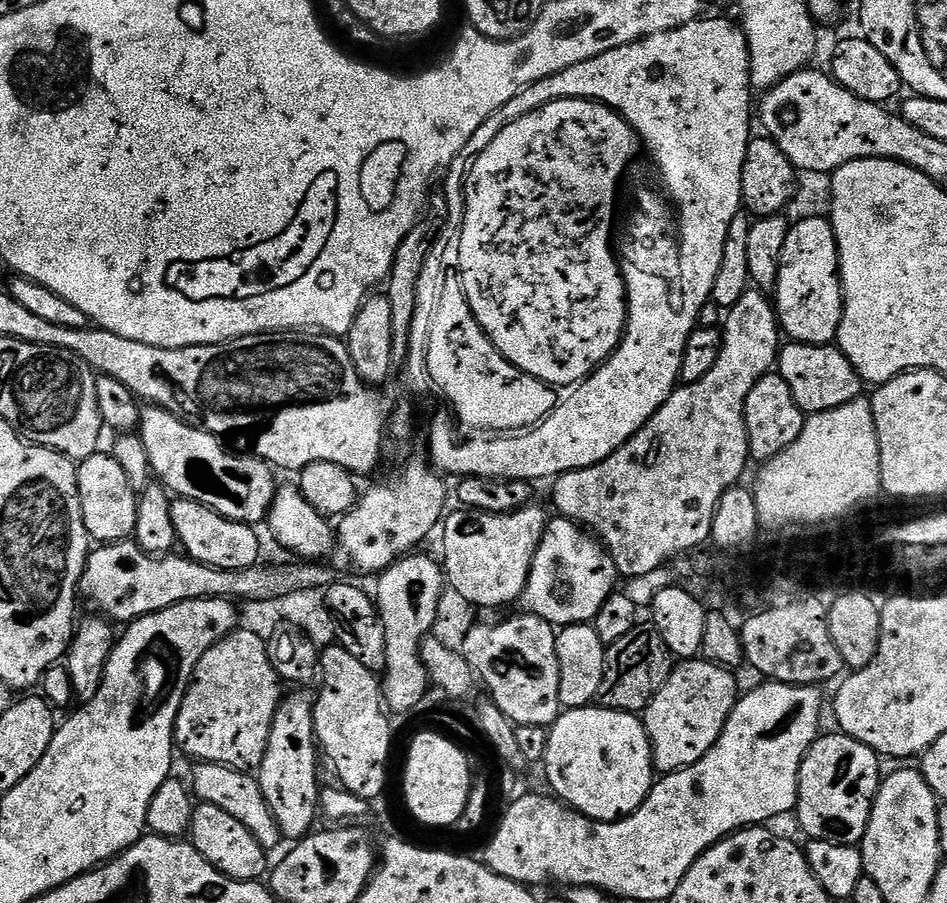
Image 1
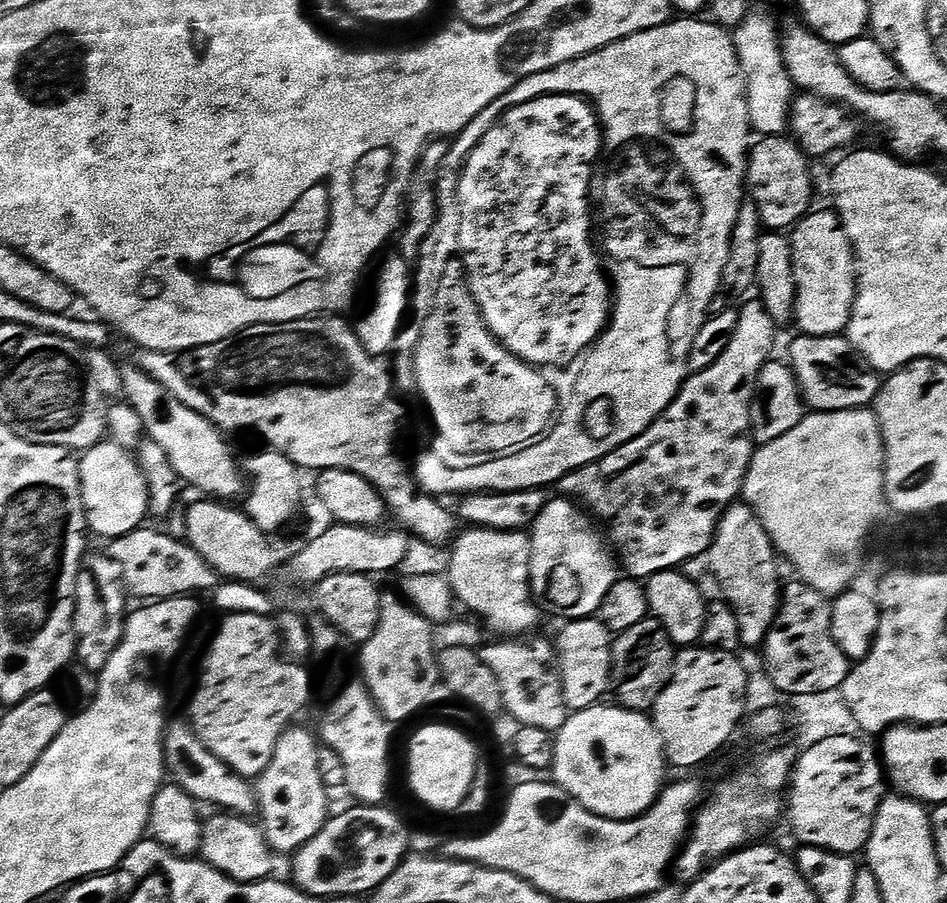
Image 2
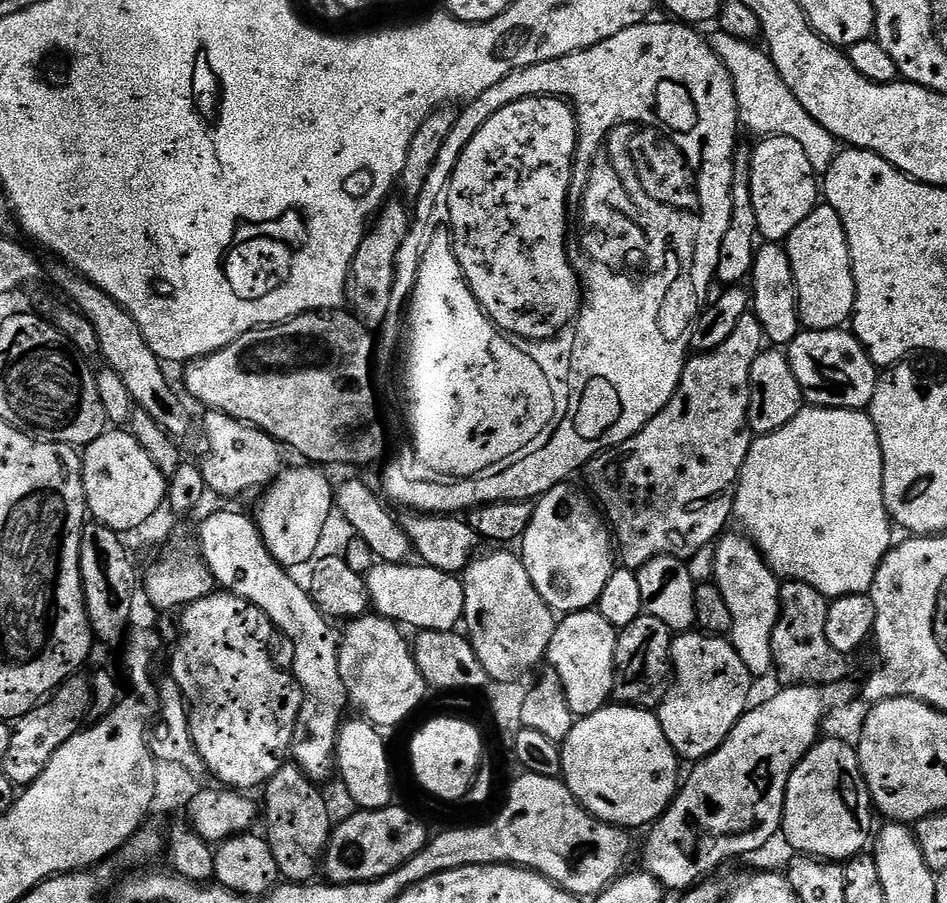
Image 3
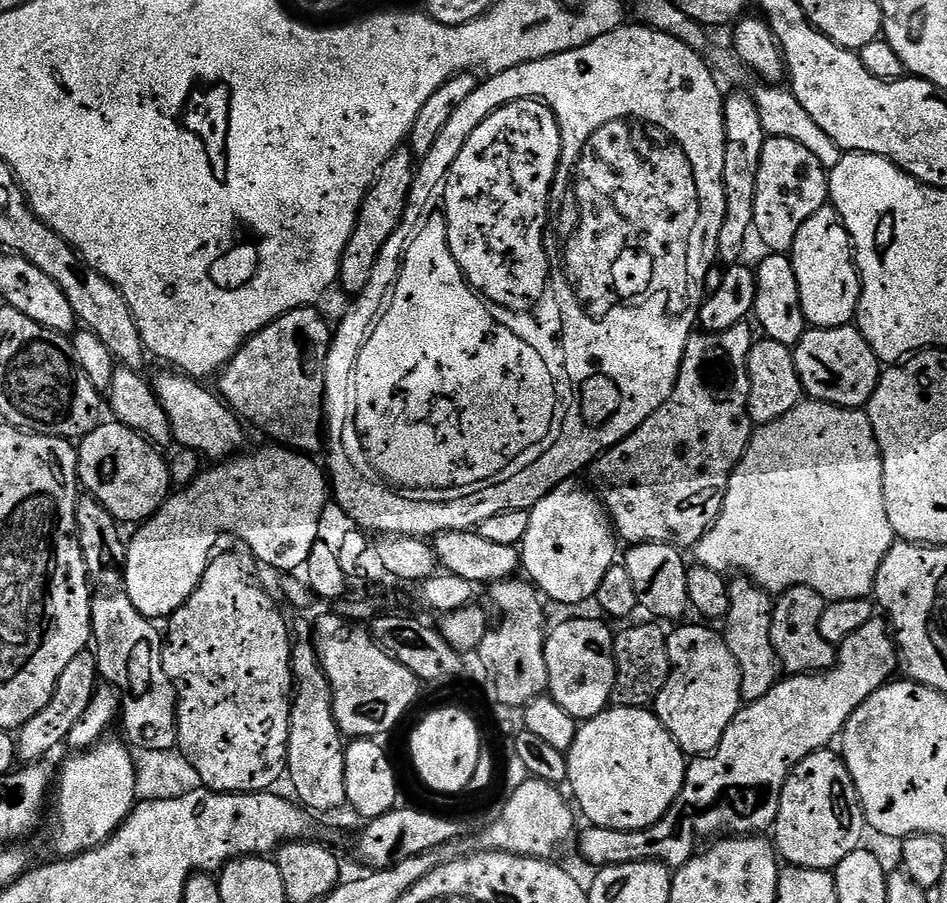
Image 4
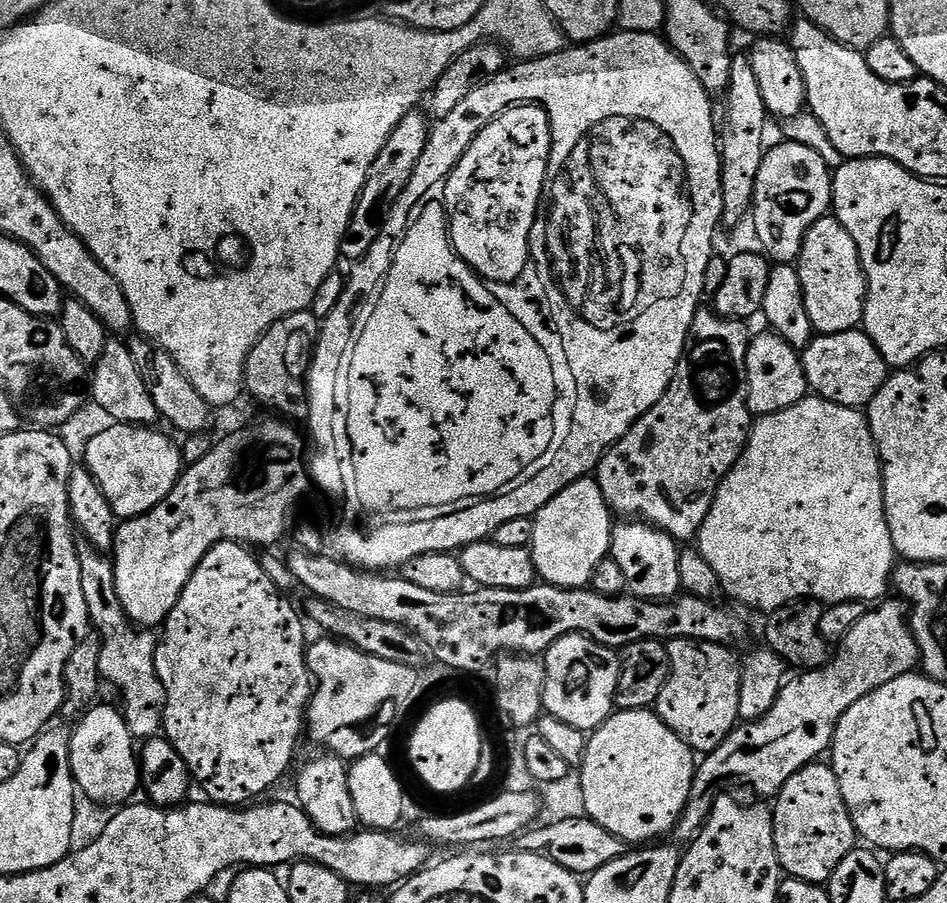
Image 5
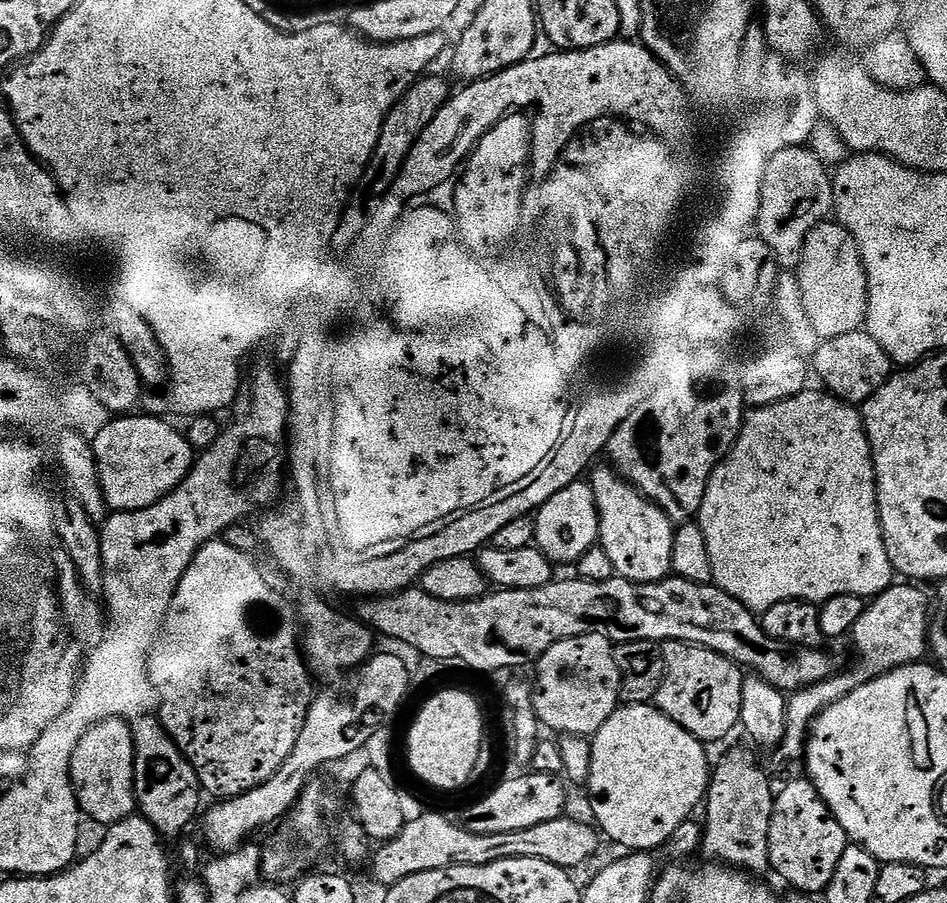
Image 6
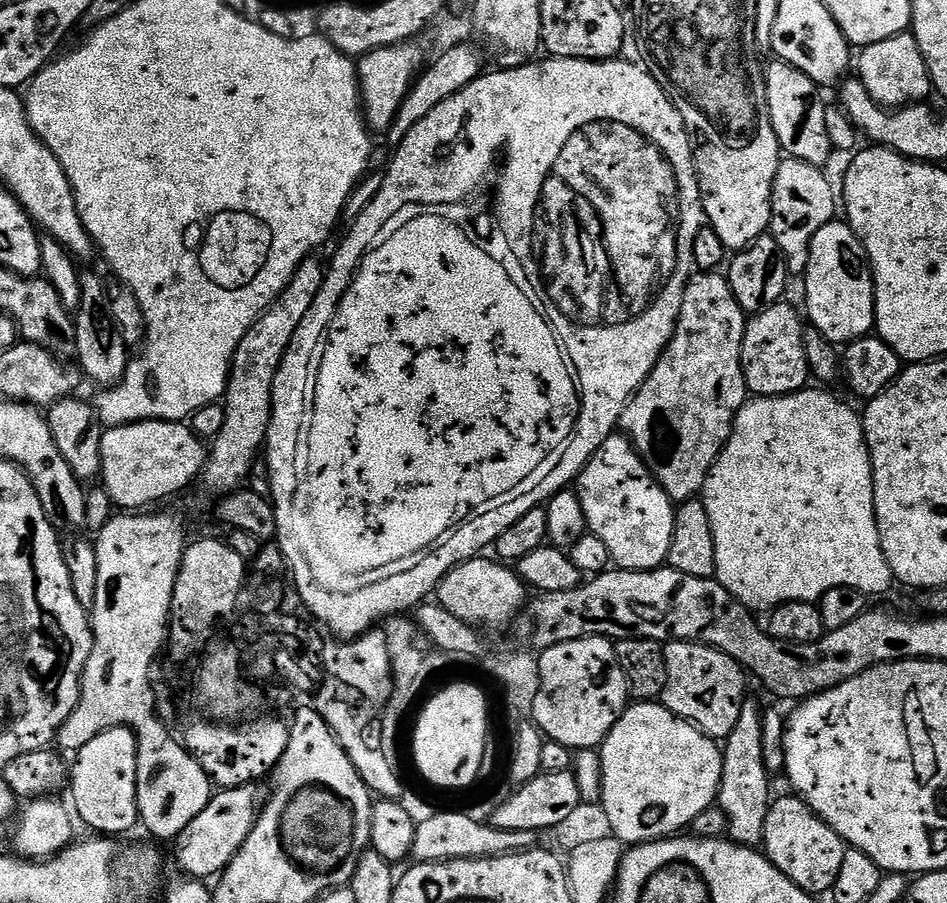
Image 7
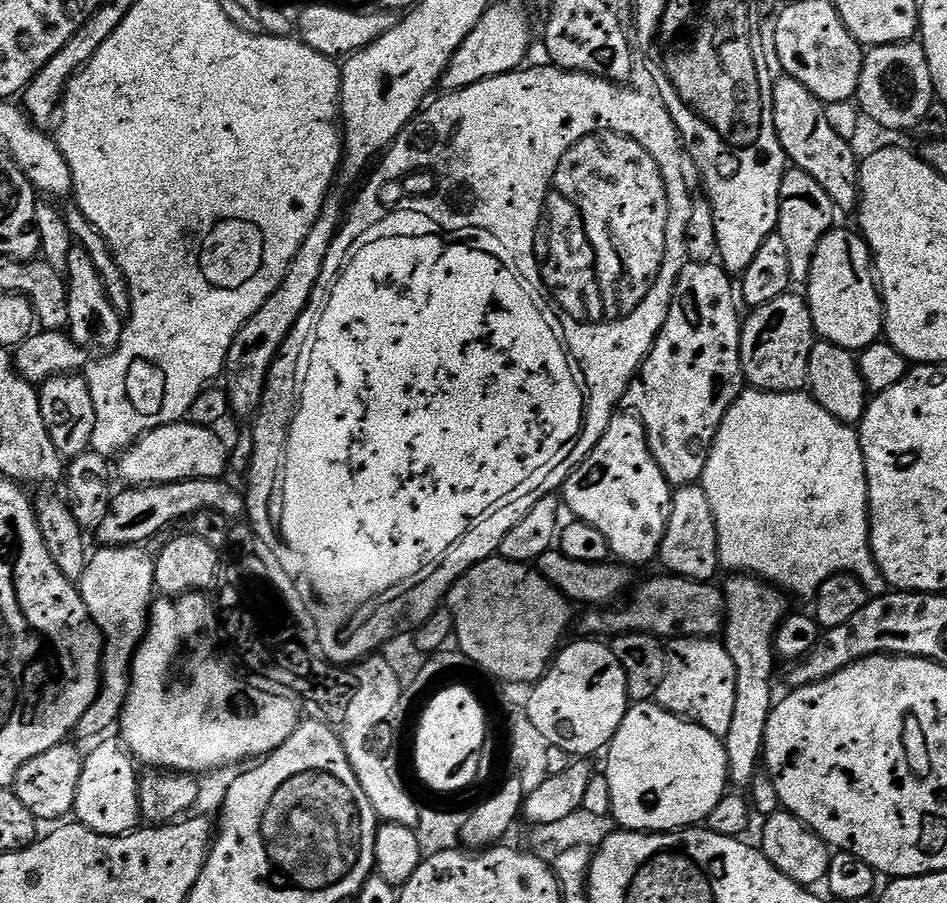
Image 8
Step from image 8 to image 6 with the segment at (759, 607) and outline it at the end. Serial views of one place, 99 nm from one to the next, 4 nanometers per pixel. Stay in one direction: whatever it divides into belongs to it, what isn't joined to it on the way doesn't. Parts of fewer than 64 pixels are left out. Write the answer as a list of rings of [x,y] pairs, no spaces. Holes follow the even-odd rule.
[[[732,748],[728,757],[720,765],[713,767],[708,781],[708,794],[706,797],[706,809],[708,813],[702,816],[704,826],[704,843],[702,852],[709,861],[719,862],[725,866],[731,866],[737,870],[743,870],[748,874],[764,874],[768,872],[770,865],[770,818],[774,810],[774,787],[768,781],[768,776],[756,765],[756,756],[747,752],[744,748]]]

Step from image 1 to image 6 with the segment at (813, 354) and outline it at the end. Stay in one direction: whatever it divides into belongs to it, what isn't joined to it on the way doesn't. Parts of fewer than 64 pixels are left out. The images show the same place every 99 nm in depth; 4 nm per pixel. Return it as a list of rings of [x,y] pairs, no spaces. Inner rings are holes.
[[[866,330],[821,340],[818,350],[810,358],[810,368],[815,375],[816,372],[820,375],[821,382],[825,384],[821,385],[831,395],[853,406],[863,406],[894,375],[892,359]]]

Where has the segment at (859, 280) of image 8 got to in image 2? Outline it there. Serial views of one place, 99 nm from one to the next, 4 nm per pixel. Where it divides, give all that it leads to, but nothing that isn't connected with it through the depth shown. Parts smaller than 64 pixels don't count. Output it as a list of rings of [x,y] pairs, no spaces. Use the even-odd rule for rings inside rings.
[[[817,210],[809,211],[808,215],[803,216],[790,232],[792,242],[792,265],[794,266],[794,282],[796,283],[796,315],[794,317],[794,324],[795,327],[800,327],[799,331],[806,336],[839,336],[848,327],[848,319],[852,316],[852,304],[856,300],[856,265],[852,255],[852,243],[849,242],[844,224],[835,211],[816,211]]]

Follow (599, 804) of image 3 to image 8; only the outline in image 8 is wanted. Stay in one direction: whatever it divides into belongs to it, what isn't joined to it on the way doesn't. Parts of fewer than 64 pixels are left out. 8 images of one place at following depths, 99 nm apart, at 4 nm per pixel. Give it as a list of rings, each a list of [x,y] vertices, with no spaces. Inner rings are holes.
[[[636,702],[629,707],[628,713],[622,718],[622,726],[618,726],[612,743],[606,749],[607,756],[608,769],[603,769],[602,775],[610,782],[611,818],[621,829],[629,832],[678,832],[685,828],[703,825],[707,821],[710,810],[714,810],[714,806],[718,806],[718,802],[723,800],[725,793],[730,788],[728,759],[726,758],[723,739],[710,734],[710,730],[706,730],[690,720],[685,720],[682,716],[675,716],[655,702]]]

